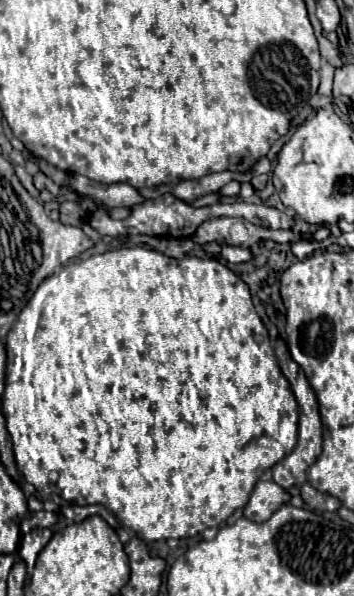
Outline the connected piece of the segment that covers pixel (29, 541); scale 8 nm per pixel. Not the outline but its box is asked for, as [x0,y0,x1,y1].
[19,529,53,569]

